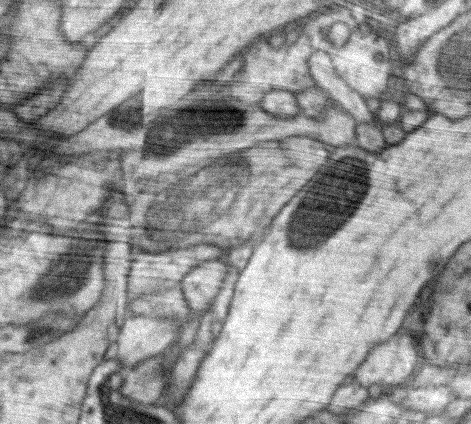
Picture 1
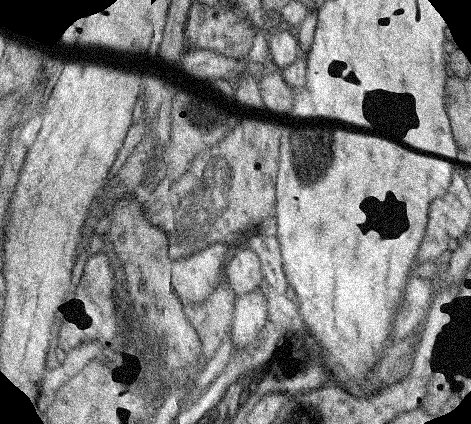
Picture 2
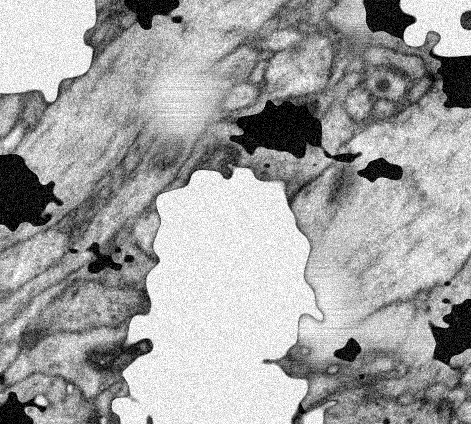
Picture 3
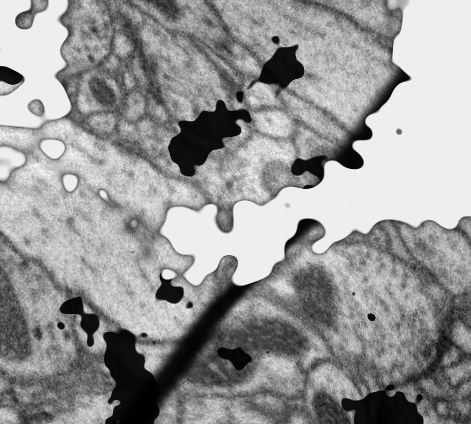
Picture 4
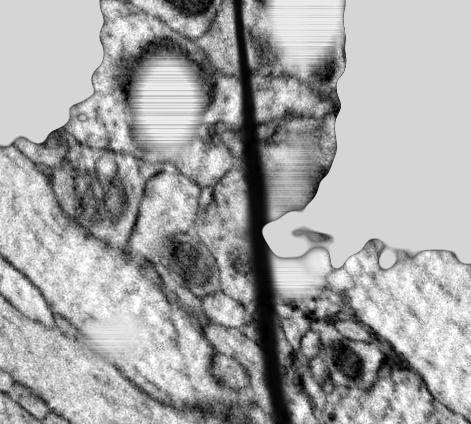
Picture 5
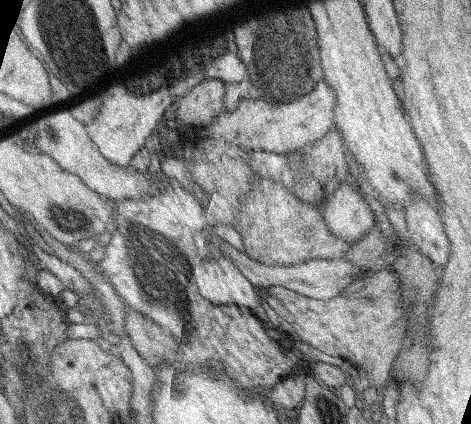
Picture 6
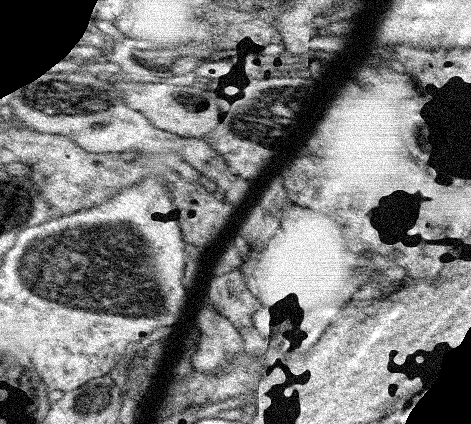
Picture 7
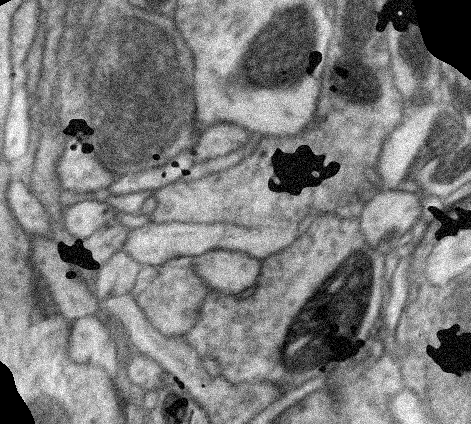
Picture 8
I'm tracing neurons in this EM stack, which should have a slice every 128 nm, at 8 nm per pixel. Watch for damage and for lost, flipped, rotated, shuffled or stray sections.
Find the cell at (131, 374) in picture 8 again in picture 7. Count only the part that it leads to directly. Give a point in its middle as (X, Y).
(420, 184)

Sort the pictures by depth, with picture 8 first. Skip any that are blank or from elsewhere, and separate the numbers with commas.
8, 7, 6, 5, 4, 3, 2, 1

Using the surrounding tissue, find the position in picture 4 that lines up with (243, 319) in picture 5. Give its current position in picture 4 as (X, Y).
(268, 113)

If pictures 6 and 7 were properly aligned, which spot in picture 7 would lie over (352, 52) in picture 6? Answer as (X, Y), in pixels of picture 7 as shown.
(195, 390)

